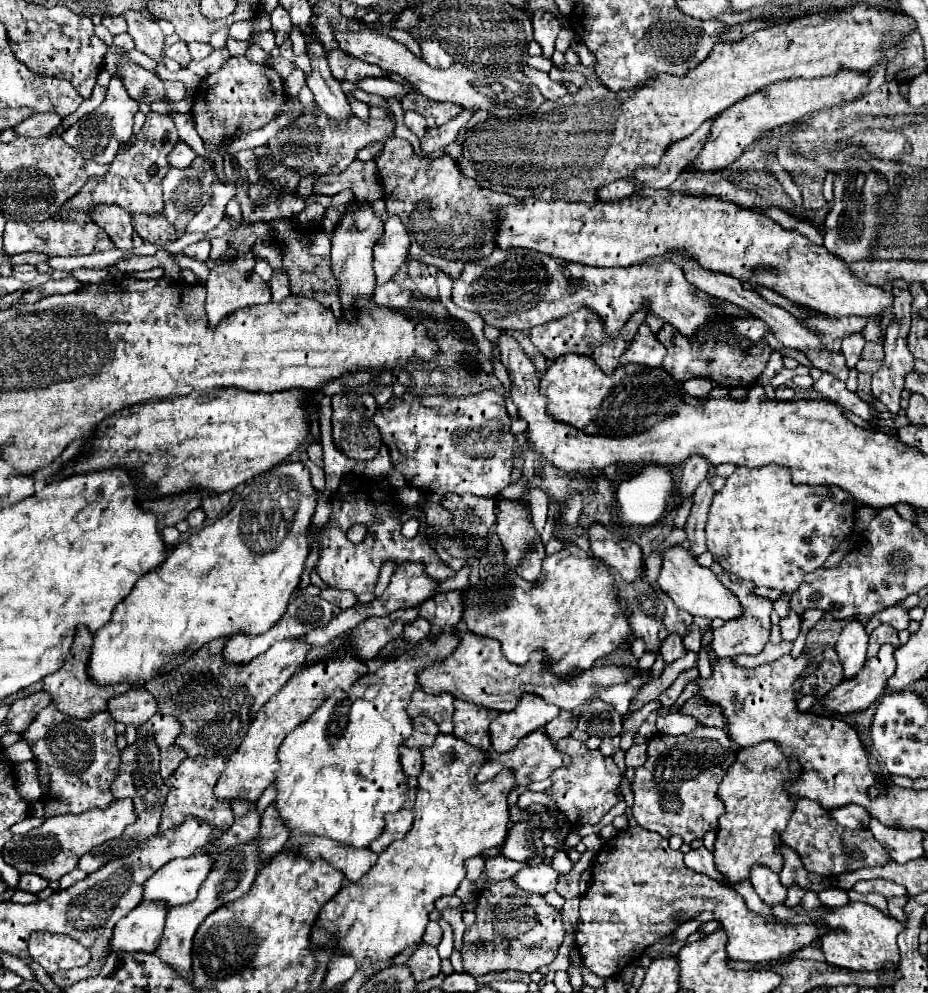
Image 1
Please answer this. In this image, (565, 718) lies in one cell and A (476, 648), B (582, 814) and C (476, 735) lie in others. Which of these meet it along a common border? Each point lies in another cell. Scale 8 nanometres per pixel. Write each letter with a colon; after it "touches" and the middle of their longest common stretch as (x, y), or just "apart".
A: touches (568, 710)
B: touches (562, 737)
C: apart

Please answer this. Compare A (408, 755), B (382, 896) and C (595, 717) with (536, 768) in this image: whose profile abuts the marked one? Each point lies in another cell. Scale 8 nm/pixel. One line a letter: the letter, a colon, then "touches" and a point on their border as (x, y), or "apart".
A: apart
B: touches (512, 774)
C: apart

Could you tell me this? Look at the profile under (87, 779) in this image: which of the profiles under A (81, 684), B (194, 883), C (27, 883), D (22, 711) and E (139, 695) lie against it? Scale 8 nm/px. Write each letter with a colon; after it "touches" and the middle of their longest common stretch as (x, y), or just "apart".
A: touches (75, 716)
B: apart
C: apart
D: touches (33, 718)
E: touches (110, 716)

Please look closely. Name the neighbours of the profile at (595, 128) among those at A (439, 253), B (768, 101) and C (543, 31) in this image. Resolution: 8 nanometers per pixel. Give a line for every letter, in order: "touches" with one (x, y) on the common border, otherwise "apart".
A: touches (473, 179)
B: touches (789, 79)
C: apart

